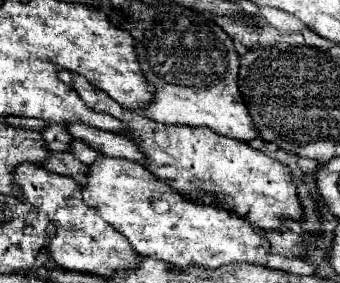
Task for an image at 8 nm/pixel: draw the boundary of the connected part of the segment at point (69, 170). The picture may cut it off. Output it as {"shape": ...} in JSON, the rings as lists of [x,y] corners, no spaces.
{"shape":[[[50,152],[48,160],[40,164],[42,168],[50,170],[50,172],[56,172],[56,174],[62,174],[62,176],[68,176],[68,178],[74,178],[78,184],[84,186],[86,182],[86,170],[88,166],[82,164],[78,158],[74,158],[72,154],[68,152]]]}

